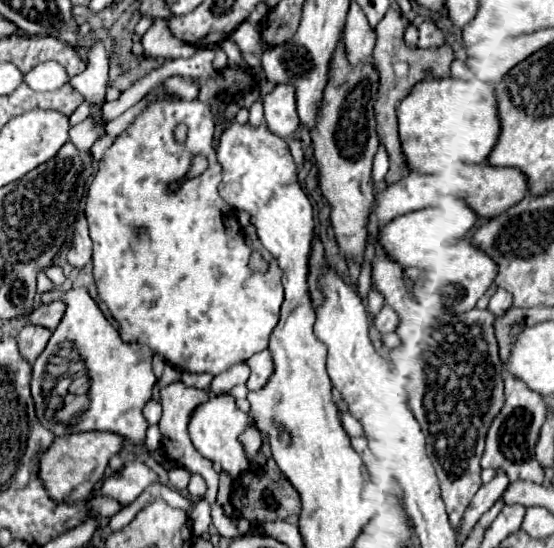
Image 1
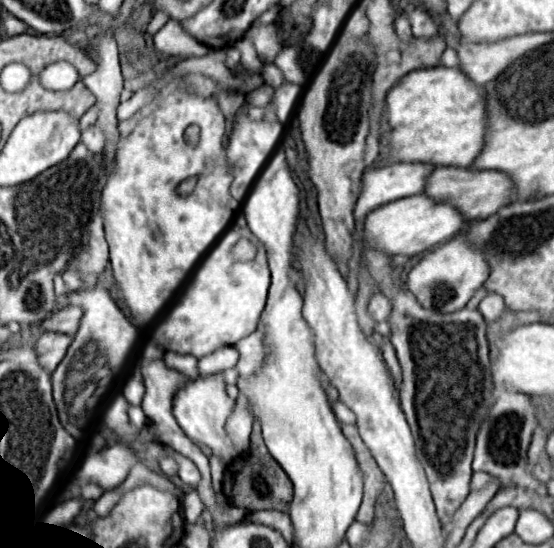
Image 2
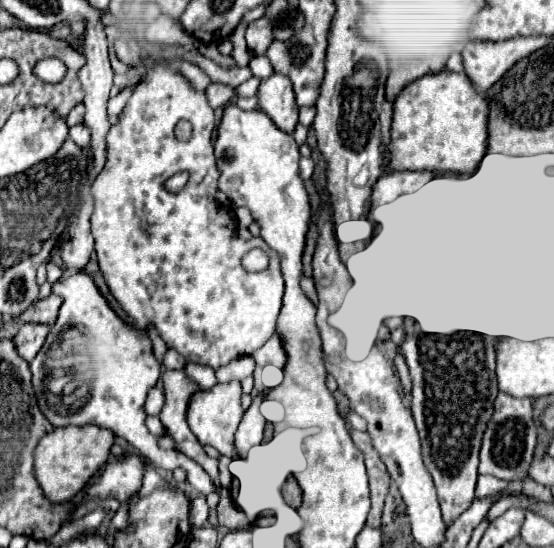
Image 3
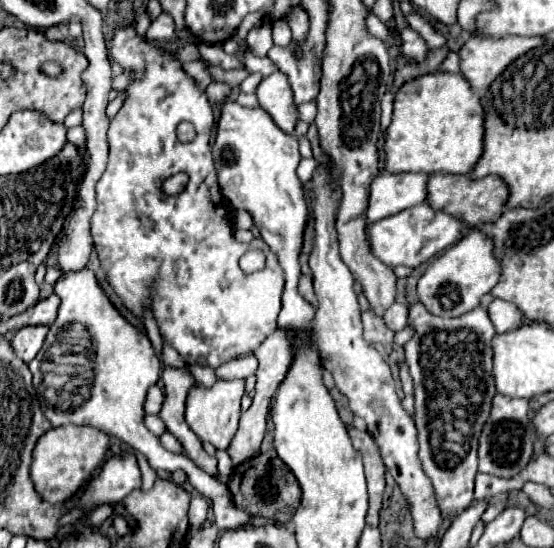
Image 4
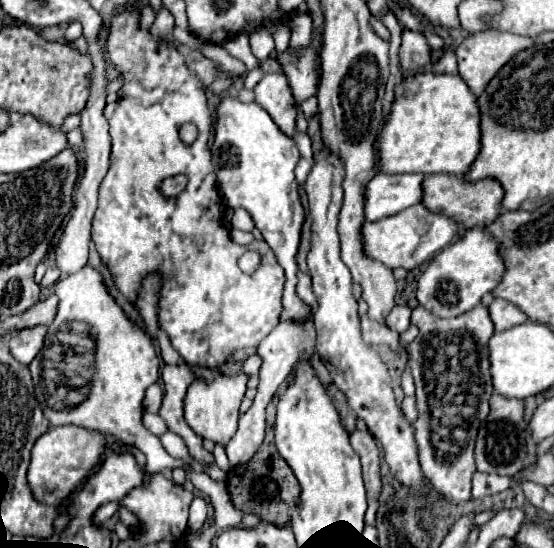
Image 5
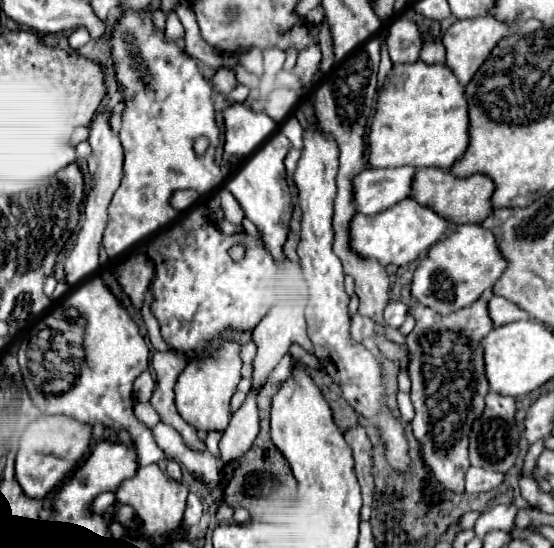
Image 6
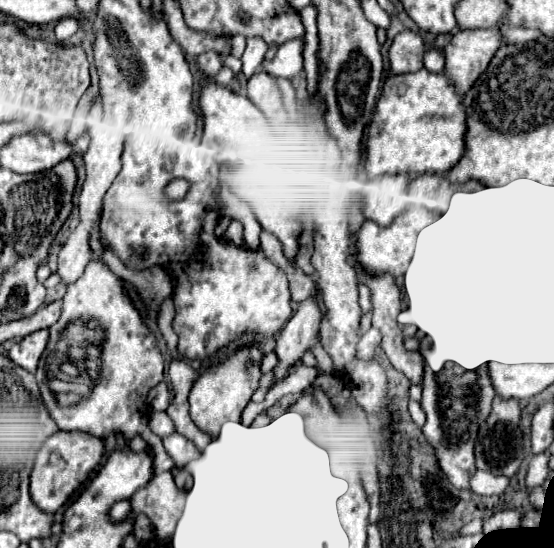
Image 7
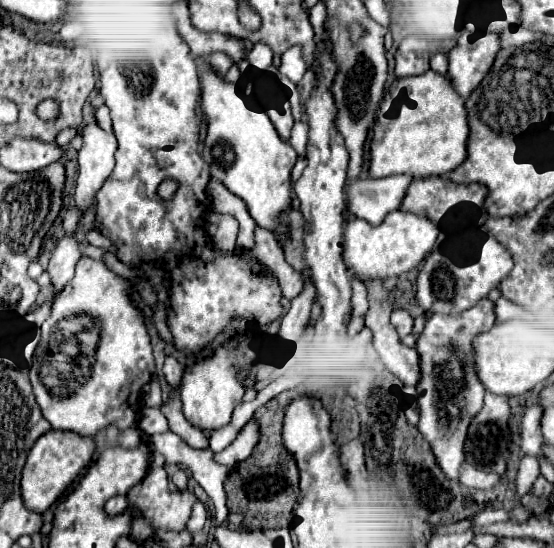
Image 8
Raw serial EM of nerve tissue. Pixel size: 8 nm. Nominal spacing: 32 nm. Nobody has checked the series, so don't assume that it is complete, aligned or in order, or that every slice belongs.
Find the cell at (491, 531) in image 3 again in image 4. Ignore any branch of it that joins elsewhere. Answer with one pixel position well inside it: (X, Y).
(509, 525)

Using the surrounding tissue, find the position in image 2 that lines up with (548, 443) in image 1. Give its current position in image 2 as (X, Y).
(540, 447)

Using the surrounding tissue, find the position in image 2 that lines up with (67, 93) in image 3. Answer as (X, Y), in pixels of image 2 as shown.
(77, 99)

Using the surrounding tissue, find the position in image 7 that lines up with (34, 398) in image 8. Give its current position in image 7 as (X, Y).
(41, 400)

